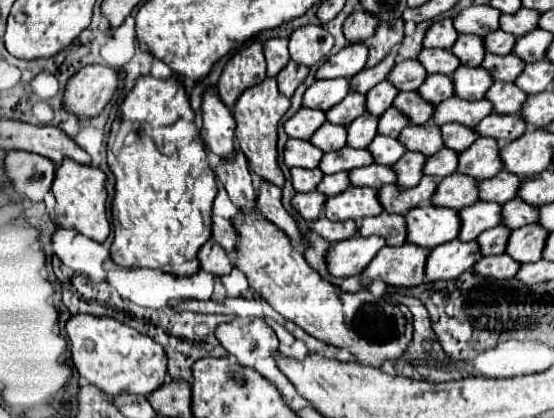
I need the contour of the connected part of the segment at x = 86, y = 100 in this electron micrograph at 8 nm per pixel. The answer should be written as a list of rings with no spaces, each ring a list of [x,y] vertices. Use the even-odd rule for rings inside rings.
[[[87,65],[73,75],[65,89],[65,109],[77,117],[95,117],[117,91],[119,75],[109,65]]]

